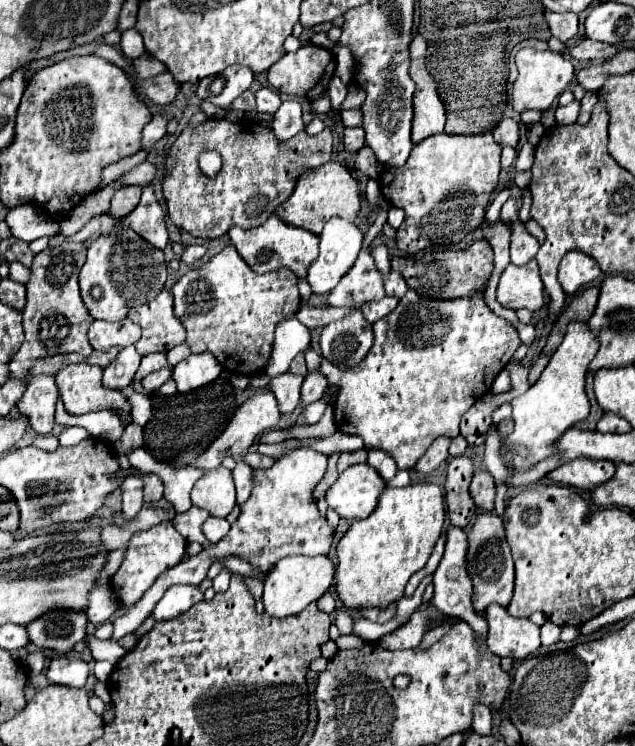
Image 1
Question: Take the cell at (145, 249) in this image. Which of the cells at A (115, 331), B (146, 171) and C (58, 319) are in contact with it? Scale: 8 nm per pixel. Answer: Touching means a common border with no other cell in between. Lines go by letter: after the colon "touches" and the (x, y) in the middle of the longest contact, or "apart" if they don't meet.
A: touches (109, 321)
B: apart
C: touches (79, 286)

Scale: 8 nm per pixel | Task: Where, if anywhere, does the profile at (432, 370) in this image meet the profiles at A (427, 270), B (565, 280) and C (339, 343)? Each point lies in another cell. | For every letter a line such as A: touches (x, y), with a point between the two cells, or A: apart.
A: touches (442, 299)
B: apart
C: touches (359, 361)

